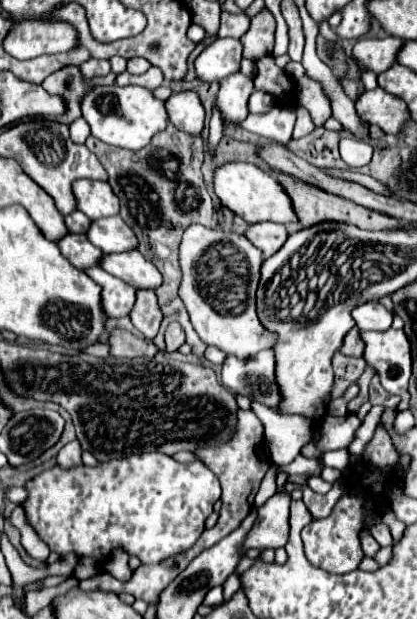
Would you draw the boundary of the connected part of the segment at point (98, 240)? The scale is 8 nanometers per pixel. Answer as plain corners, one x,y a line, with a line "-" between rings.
118,215
92,221
86,237
102,253
122,253
122,251
136,249
138,245
138,241
134,239
134,231
130,231
130,227

